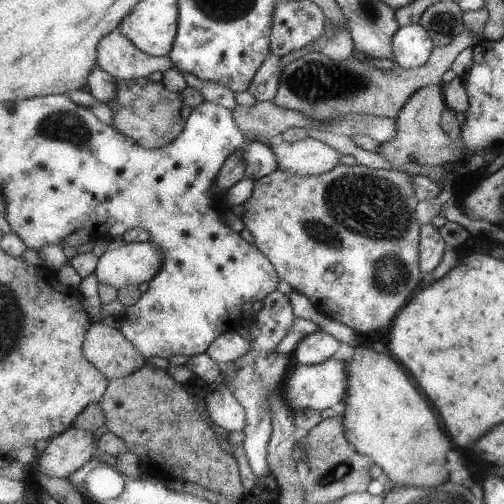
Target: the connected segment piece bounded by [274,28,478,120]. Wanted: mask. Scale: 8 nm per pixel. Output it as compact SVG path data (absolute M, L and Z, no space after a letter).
M465 28L452 43L436 47L423 66L411 70L403 68L399 63L395 64L393 70L382 70L375 65L369 66L361 62L354 54L347 60L337 62L321 51L311 51L284 67L274 101L281 108L297 110L313 120L341 118L345 114L365 114L395 120L420 88L441 85L443 74L451 68L455 58L469 46L478 49L473 32Z

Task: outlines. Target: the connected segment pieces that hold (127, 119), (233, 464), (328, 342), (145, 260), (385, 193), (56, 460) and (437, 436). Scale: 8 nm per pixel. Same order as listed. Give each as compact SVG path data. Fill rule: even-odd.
M148 77L139 80L116 79L116 82L117 98L113 98L108 105L113 110L113 126L117 126L118 131L149 150L159 150L181 136L186 120L181 114L183 96L180 93L169 90L162 80L153 82Z
M147 364L129 376L110 381L100 402L107 416L106 427L122 438L129 451L139 458L142 471L147 475L163 481L179 479L195 483L238 503L248 496L248 490L243 484L237 458L225 452L219 444L208 411L207 398L208 386L203 386L203 382L177 382L166 370Z
M319 328L317 332L304 335L293 350L293 361L299 365L314 365L327 362L331 356L337 354L340 340Z
M150 240L125 243L105 251L94 273L101 284L120 289L150 283L164 264L165 252L161 252Z
M338 164L333 170L310 177L297 176L277 169L255 182L253 196L243 202L239 211L244 228L255 238L279 273L309 297L315 308L353 328L362 336L389 328L393 318L419 290L421 274L422 222L417 216L419 198L415 196L413 175L400 170L373 169L362 165Z
M73 425L63 434L54 436L39 453L36 462L38 472L45 476L69 478L93 458L93 442L93 434L89 430Z
M369 346L354 349L355 353L347 360L349 388L344 412L349 442L361 454L374 459L384 472L383 478L390 479L395 486L435 488L449 482L447 452L453 444L427 398L423 398L413 382L407 382L409 374L390 352L378 353Z

